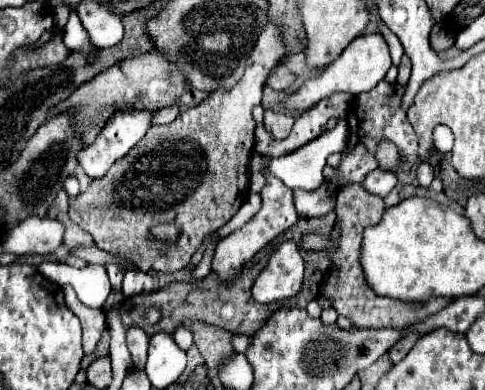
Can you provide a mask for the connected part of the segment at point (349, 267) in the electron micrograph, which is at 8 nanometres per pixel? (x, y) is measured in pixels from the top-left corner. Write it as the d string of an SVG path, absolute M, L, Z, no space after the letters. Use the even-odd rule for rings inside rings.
M361 184L343 186L337 192L335 212L337 212L337 222L341 230L339 240L333 240L331 236L325 238L323 234L305 234L299 246L303 250L327 252L327 256L331 258L331 268L329 268L329 274L321 280L321 296L325 296L339 314L351 318L355 328L405 328L417 320L425 320L427 316L435 314L437 310L449 304L449 298L429 298L427 302L401 302L401 300L379 296L373 292L373 288L369 288L359 260L361 234L363 234L363 228L367 228L369 224L377 224L381 220L385 212L385 204L381 196L367 192Z

